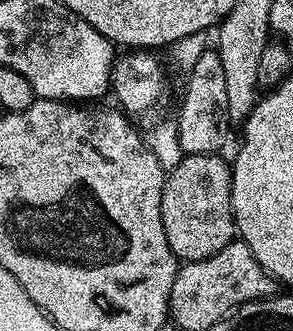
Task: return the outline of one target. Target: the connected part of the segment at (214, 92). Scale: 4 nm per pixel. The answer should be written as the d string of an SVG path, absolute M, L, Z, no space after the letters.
M208 48L198 62L187 71L188 83L184 86L184 99L180 102L180 115L174 129L179 135L184 154L220 154L228 142L228 105L226 104L226 76L222 60L215 49Z

